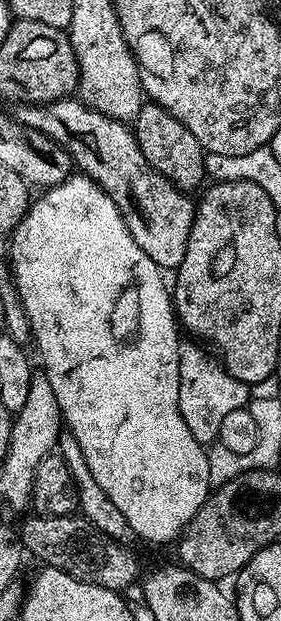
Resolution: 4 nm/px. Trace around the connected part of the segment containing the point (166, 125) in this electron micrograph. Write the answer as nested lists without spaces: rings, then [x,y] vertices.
[[[142,104],[135,122],[135,136],[139,143],[139,151],[143,151],[143,159],[147,159],[147,163],[151,163],[151,167],[159,171],[159,175],[163,175],[176,189],[194,191],[193,189],[202,188],[201,180],[206,180],[207,177],[207,154],[201,148],[199,139],[195,139],[195,135],[191,135],[191,131],[187,131],[187,127],[183,127],[183,123],[175,119],[175,115],[158,105]]]

